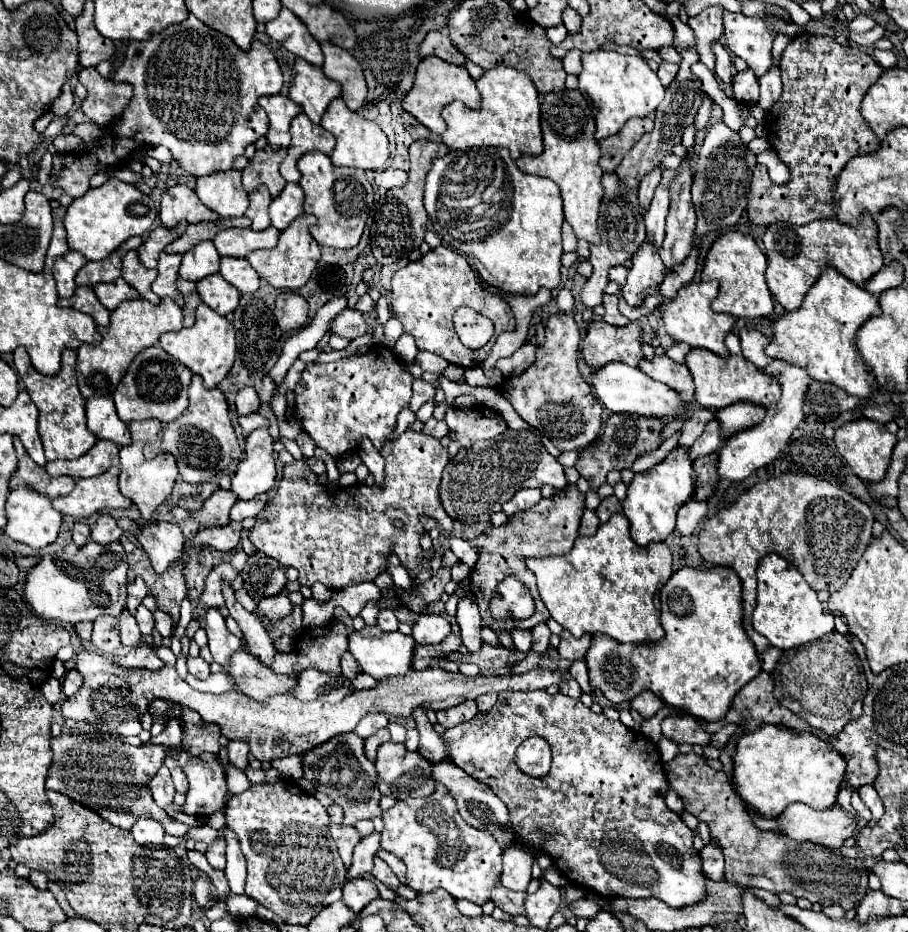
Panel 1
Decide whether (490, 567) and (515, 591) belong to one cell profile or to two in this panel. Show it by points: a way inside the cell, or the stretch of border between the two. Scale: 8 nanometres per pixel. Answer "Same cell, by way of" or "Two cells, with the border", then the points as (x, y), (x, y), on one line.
Two cells, with the border (535, 611), (535, 601), (531, 596), (530, 589), (523, 582), (518, 581), (516, 576), (507, 576), (502, 582), (499, 582), (489, 602)

